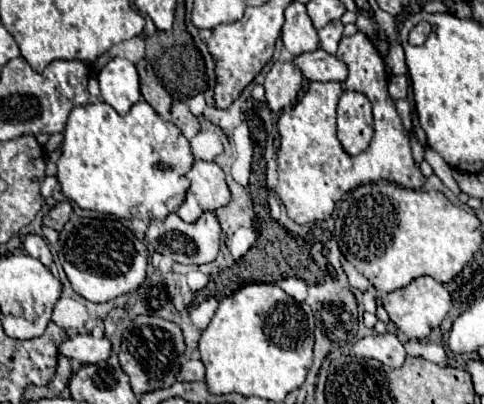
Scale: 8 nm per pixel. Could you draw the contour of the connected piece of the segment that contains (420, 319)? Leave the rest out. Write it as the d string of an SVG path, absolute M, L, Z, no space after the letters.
M418 277L408 287L388 293L382 299L382 305L388 311L390 321L398 327L398 331L406 335L406 339L424 339L448 315L448 311L452 309L452 297L444 289L444 285L434 281L432 277Z

